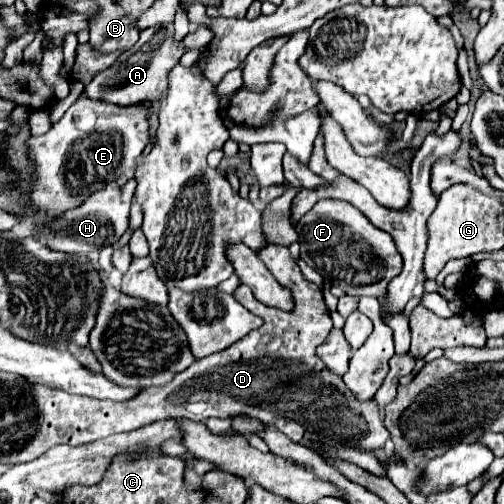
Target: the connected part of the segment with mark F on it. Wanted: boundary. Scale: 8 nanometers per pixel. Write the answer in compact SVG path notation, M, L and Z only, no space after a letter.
M318 201L306 215L302 215L294 229L300 237L298 243L304 245L300 247L300 257L324 277L324 283L340 287L346 295L372 295L382 299L390 279L402 271L402 259L392 237L376 229L364 213L346 201Z

